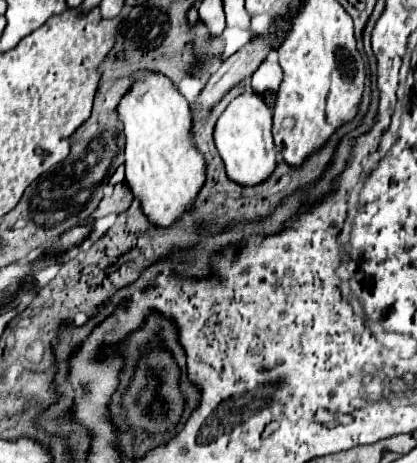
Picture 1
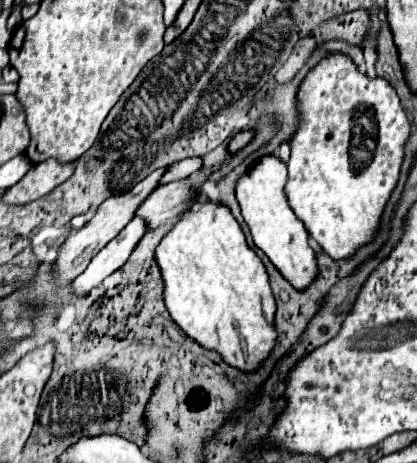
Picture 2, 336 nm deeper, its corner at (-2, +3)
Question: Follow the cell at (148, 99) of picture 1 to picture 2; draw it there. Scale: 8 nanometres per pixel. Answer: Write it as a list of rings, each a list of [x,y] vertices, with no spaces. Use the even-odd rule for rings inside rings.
[[[194,194],[192,206],[182,212],[174,228],[156,246],[156,264],[164,282],[164,302],[172,320],[204,348],[216,350],[240,370],[256,370],[274,346],[274,296],[262,260],[248,246],[246,236],[226,204],[216,204]]]

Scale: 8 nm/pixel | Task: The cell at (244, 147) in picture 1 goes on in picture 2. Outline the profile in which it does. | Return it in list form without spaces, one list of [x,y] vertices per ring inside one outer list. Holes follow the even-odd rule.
[[[268,154],[238,178],[236,198],[242,216],[250,228],[250,234],[254,238],[254,244],[270,258],[270,262],[282,272],[282,276],[290,280],[290,284],[294,284],[294,288],[306,288],[310,280],[314,280],[314,276],[318,274],[318,264],[314,260],[314,250],[308,242],[308,232],[304,224],[296,218],[292,208],[288,206],[284,184],[286,184],[286,164],[274,154]]]

